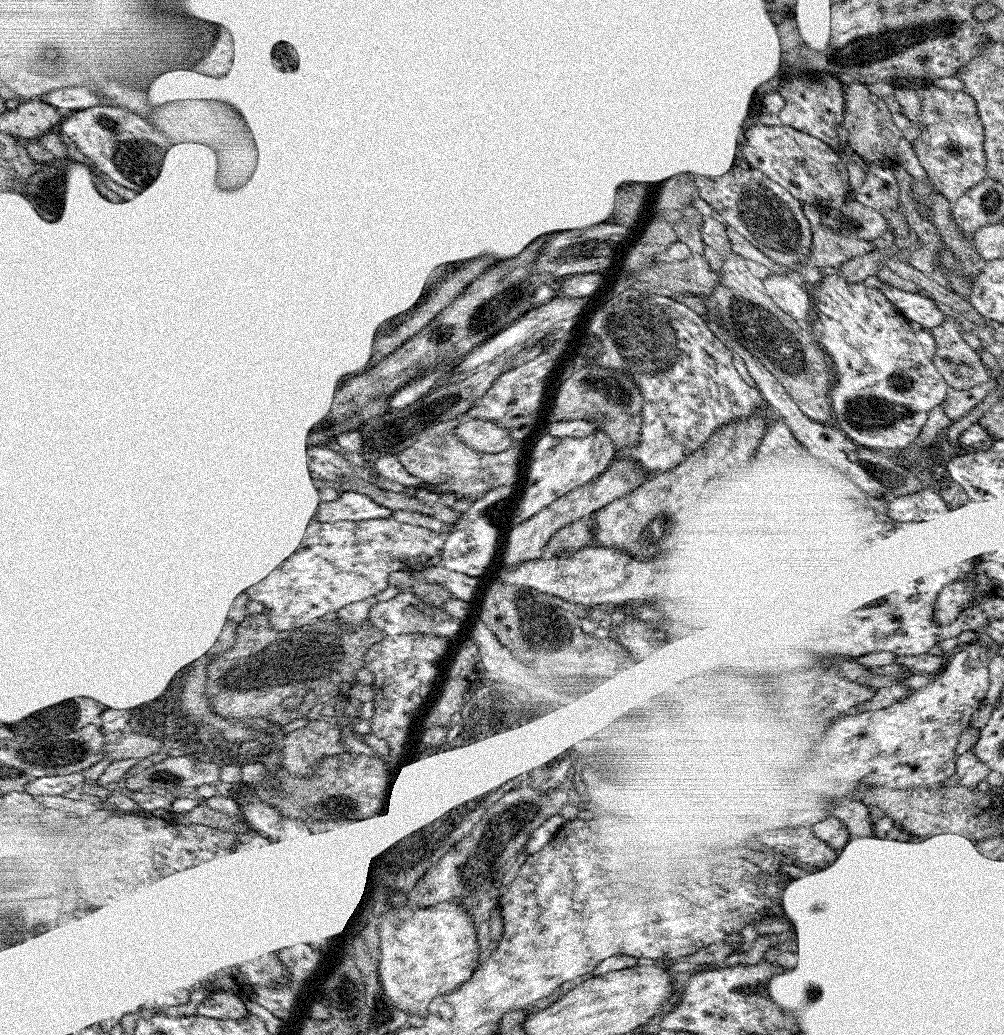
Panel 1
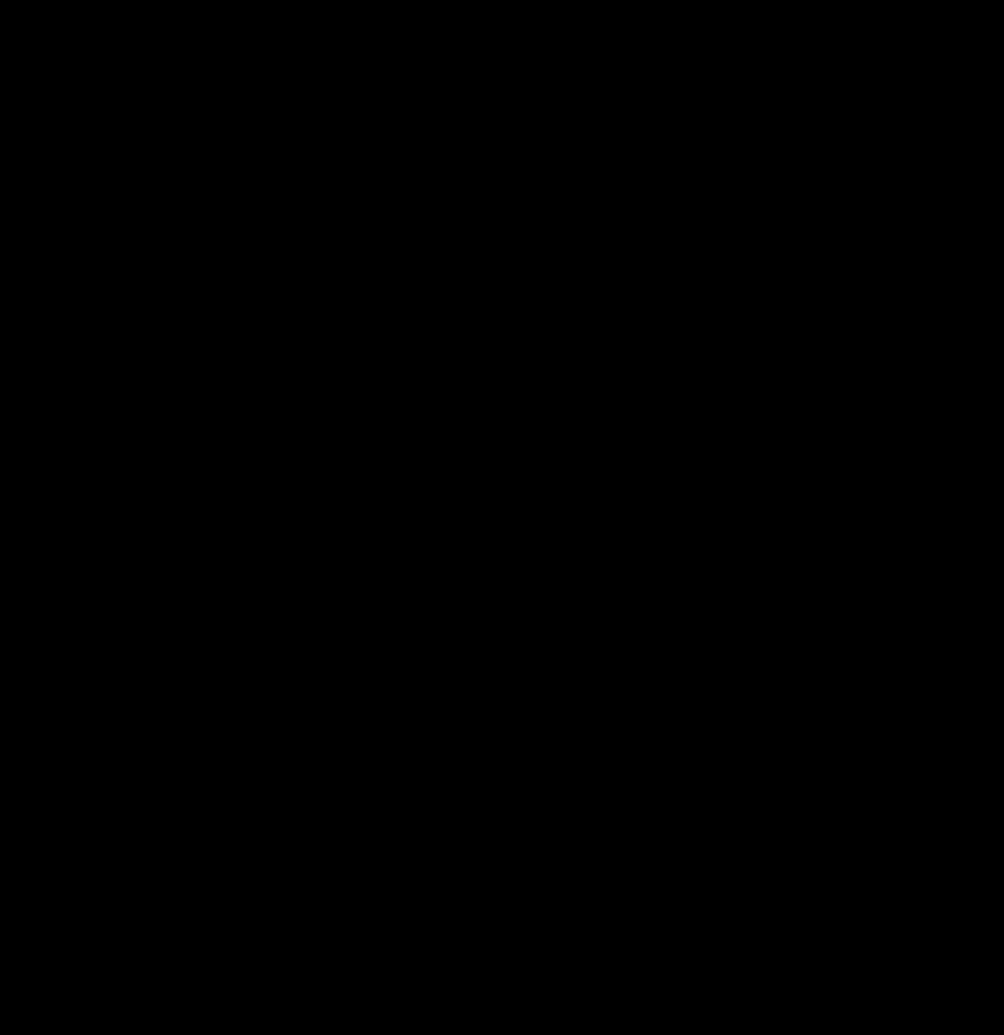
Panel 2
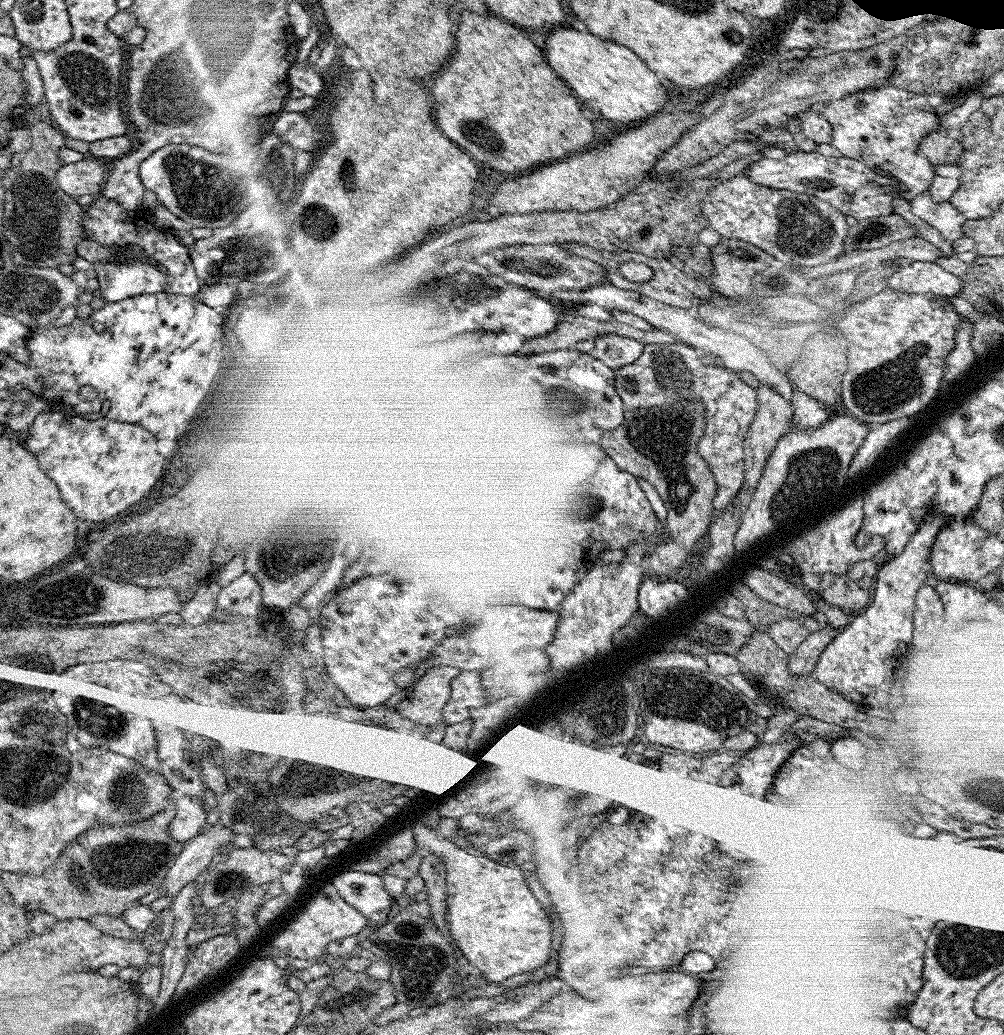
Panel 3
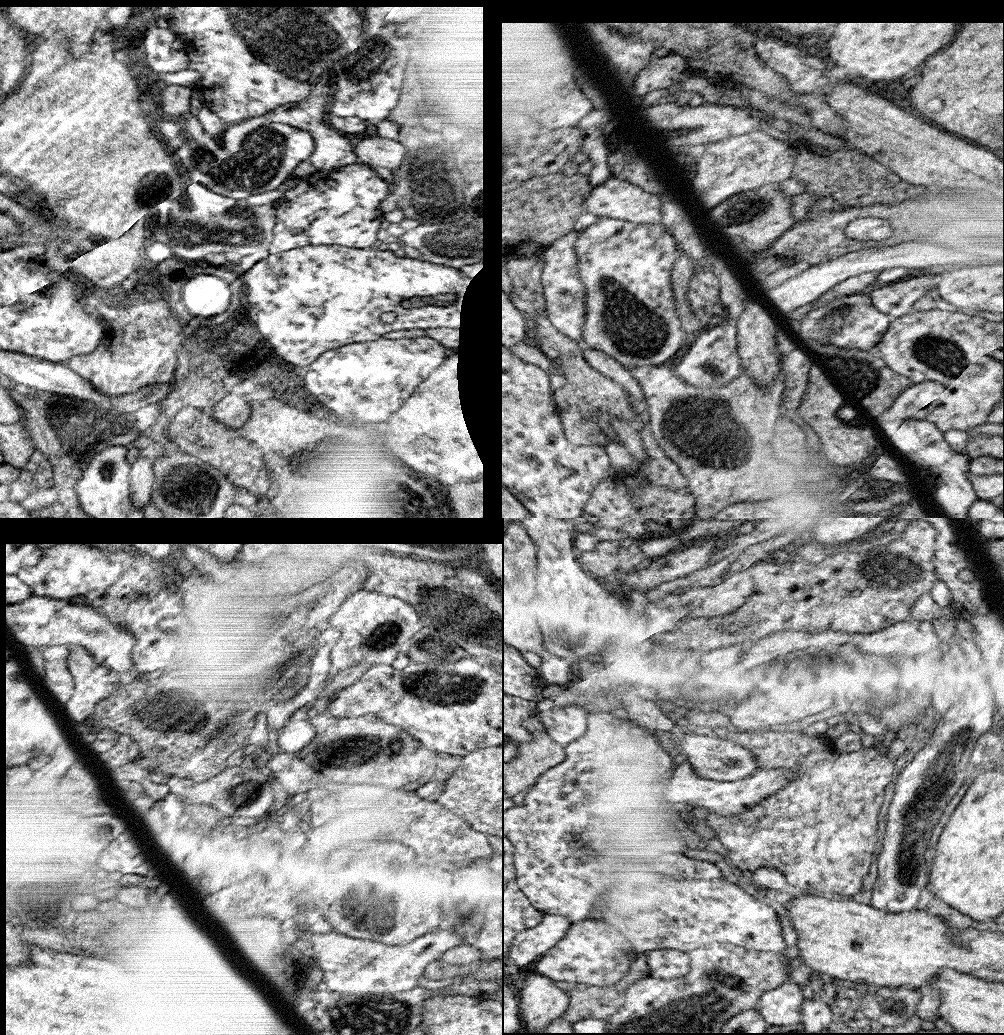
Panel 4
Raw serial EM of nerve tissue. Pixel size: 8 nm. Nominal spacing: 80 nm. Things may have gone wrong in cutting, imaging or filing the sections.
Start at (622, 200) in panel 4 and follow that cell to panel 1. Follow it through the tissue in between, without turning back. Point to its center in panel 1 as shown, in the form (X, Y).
(922, 311)

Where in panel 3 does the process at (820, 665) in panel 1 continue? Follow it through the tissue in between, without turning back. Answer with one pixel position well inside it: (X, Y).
(788, 634)

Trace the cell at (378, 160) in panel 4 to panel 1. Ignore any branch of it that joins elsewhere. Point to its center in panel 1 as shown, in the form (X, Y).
(33, 119)

